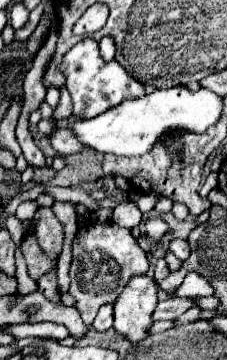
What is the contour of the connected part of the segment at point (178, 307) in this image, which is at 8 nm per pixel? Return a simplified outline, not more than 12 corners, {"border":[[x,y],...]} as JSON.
{"border":[[192,298],[158,302],[152,320],[174,320],[192,306]]}

